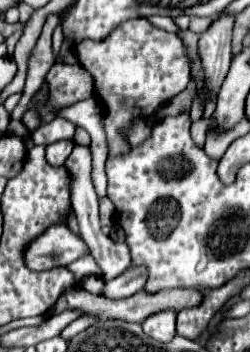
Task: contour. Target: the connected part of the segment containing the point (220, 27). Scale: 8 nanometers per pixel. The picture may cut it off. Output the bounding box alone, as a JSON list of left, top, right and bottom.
[199,16,233,92]

